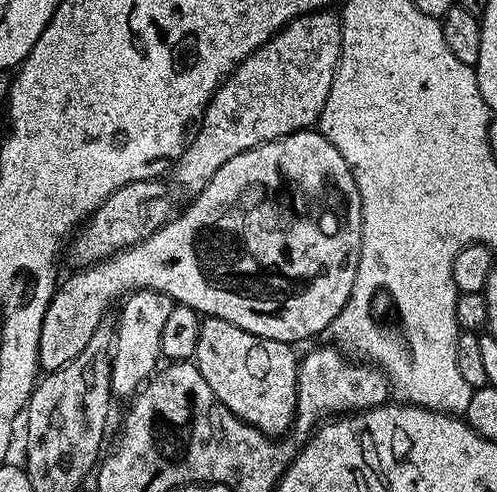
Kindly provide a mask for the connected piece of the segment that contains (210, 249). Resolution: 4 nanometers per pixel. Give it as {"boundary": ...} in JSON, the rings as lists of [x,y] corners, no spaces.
{"boundary":[[[318,129],[299,130],[295,134],[241,152],[233,156],[233,160],[225,160],[225,164],[221,164],[221,168],[213,172],[213,180],[209,180],[202,192],[194,195],[190,201],[191,207],[184,214],[176,213],[170,222],[166,222],[160,230],[150,234],[143,242],[120,250],[118,254],[103,262],[76,269],[75,275],[64,282],[62,279],[55,295],[51,297],[45,320],[41,320],[41,340],[37,348],[40,371],[59,370],[65,364],[69,364],[69,360],[73,360],[79,355],[81,348],[89,344],[89,336],[93,336],[93,332],[97,332],[97,328],[108,317],[107,309],[111,305],[114,307],[120,299],[136,290],[159,290],[165,296],[169,296],[172,302],[193,308],[200,316],[229,320],[229,324],[237,324],[237,328],[253,332],[253,336],[265,336],[269,340],[281,340],[292,344],[300,344],[299,342],[313,337],[314,334],[322,335],[330,321],[341,312],[341,308],[345,308],[353,292],[353,276],[357,272],[361,256],[361,196],[357,192],[353,172],[349,164],[345,164],[345,156],[341,156],[341,152],[337,152],[337,148],[333,148],[333,144],[329,144],[329,140],[325,140],[325,136],[319,133]]]}

